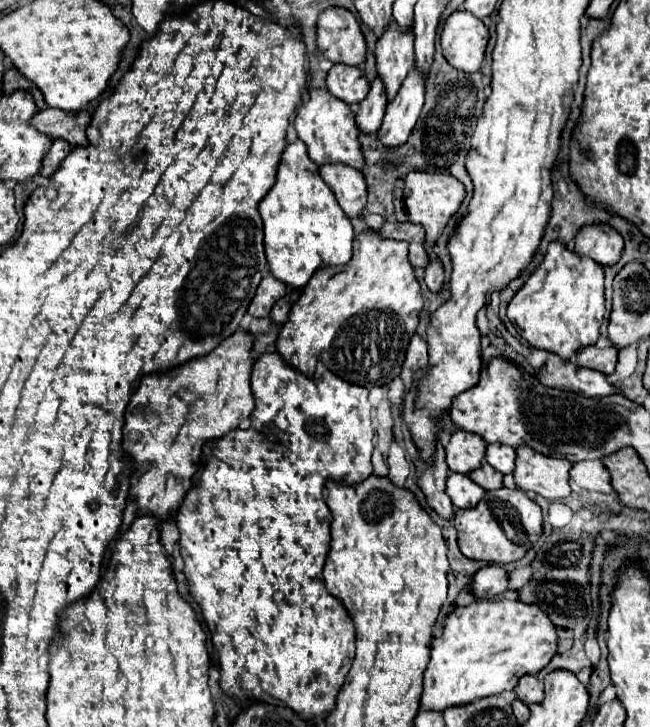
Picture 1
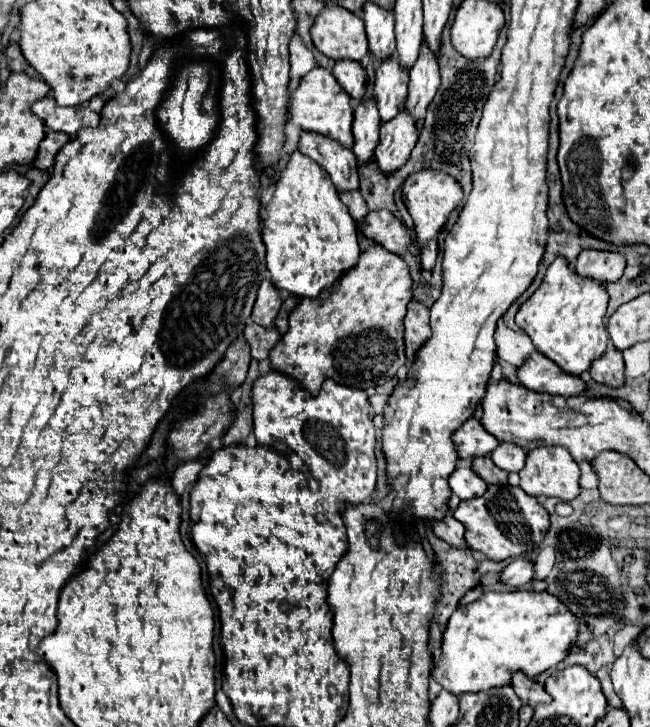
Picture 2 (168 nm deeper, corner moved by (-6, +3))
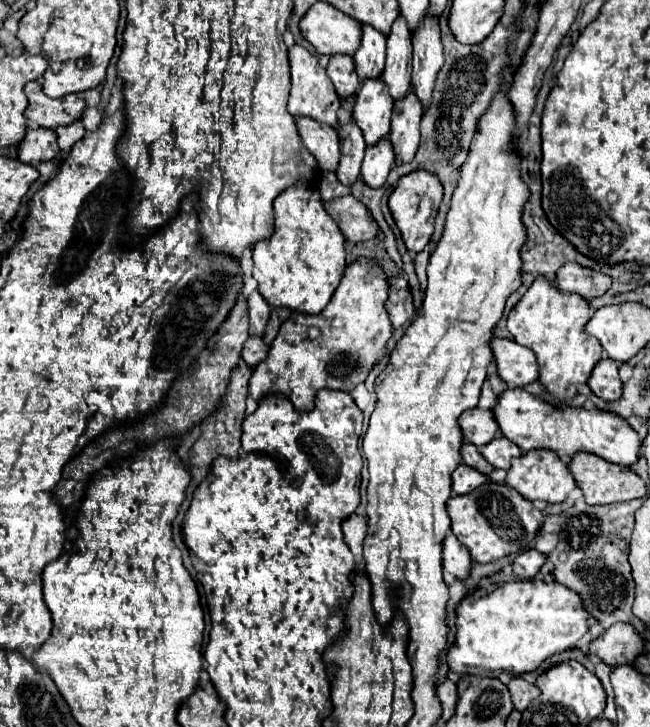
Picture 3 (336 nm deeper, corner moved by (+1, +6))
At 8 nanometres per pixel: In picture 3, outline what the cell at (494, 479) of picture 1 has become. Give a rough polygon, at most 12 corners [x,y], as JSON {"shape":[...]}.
{"shape":[[462,445],[462,461],[484,475],[490,475],[494,467],[484,461],[474,445]]}

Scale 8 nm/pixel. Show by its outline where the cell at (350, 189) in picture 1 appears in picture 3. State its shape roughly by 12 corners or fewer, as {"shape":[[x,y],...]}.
{"shape":[[308,117],[296,119],[304,147],[320,171],[340,163],[338,131]]}

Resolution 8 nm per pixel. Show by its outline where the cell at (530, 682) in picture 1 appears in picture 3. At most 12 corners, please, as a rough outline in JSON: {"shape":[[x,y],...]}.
{"shape":[[510,677],[508,691],[518,711],[540,695],[538,687],[522,677]]}

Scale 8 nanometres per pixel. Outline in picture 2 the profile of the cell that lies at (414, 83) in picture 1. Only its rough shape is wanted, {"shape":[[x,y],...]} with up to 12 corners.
{"shape":[[401,110],[381,124],[375,162],[393,174],[417,144],[415,120]]}

